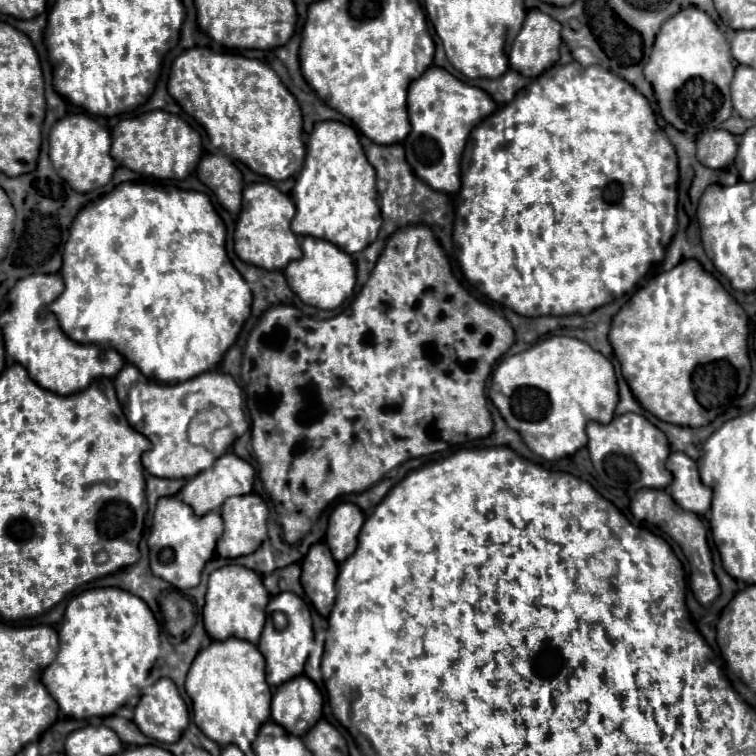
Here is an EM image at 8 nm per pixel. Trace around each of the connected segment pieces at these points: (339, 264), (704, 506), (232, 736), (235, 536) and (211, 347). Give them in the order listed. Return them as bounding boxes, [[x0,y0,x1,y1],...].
[[283,237,355,309],[667,451,711,515],[185,637,271,753],[216,495,269,559],[51,183,251,383]]

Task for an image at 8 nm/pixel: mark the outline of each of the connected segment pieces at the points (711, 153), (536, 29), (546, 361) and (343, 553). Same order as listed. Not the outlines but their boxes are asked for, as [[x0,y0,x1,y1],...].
[[697,129,737,169],[509,9,561,77],[487,337,619,461],[325,503,365,561]]

